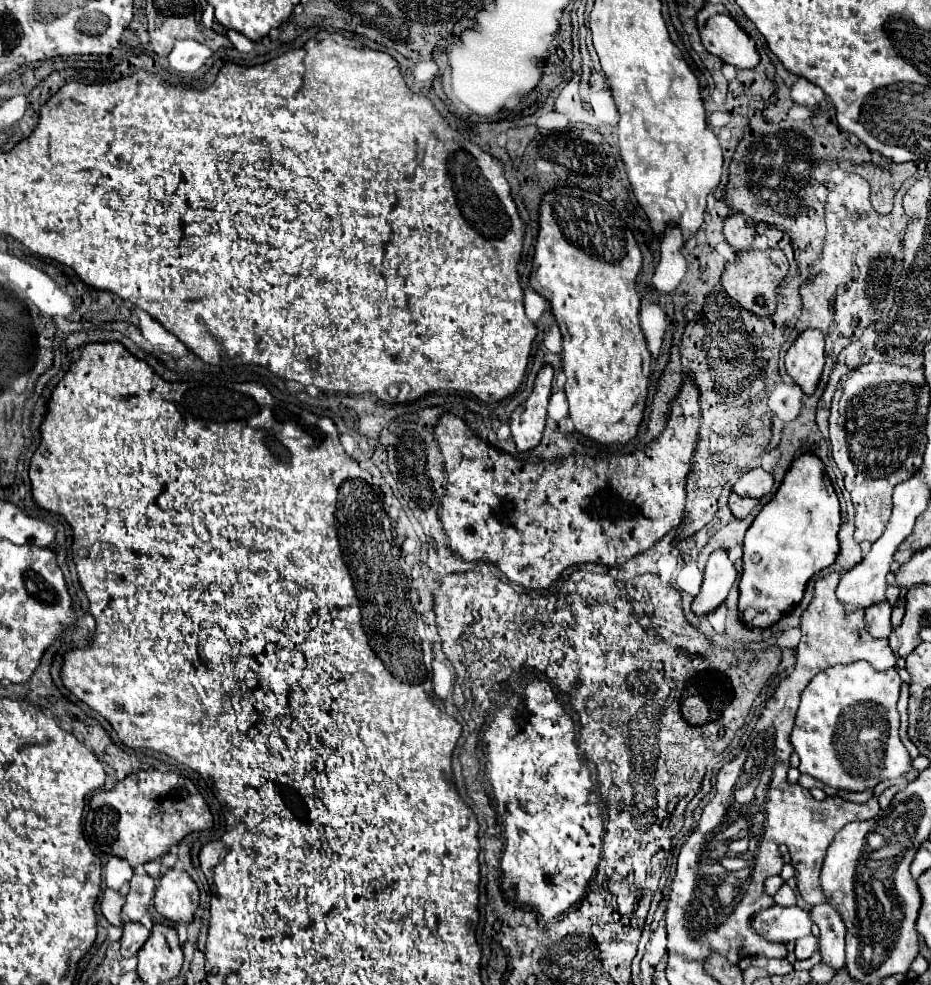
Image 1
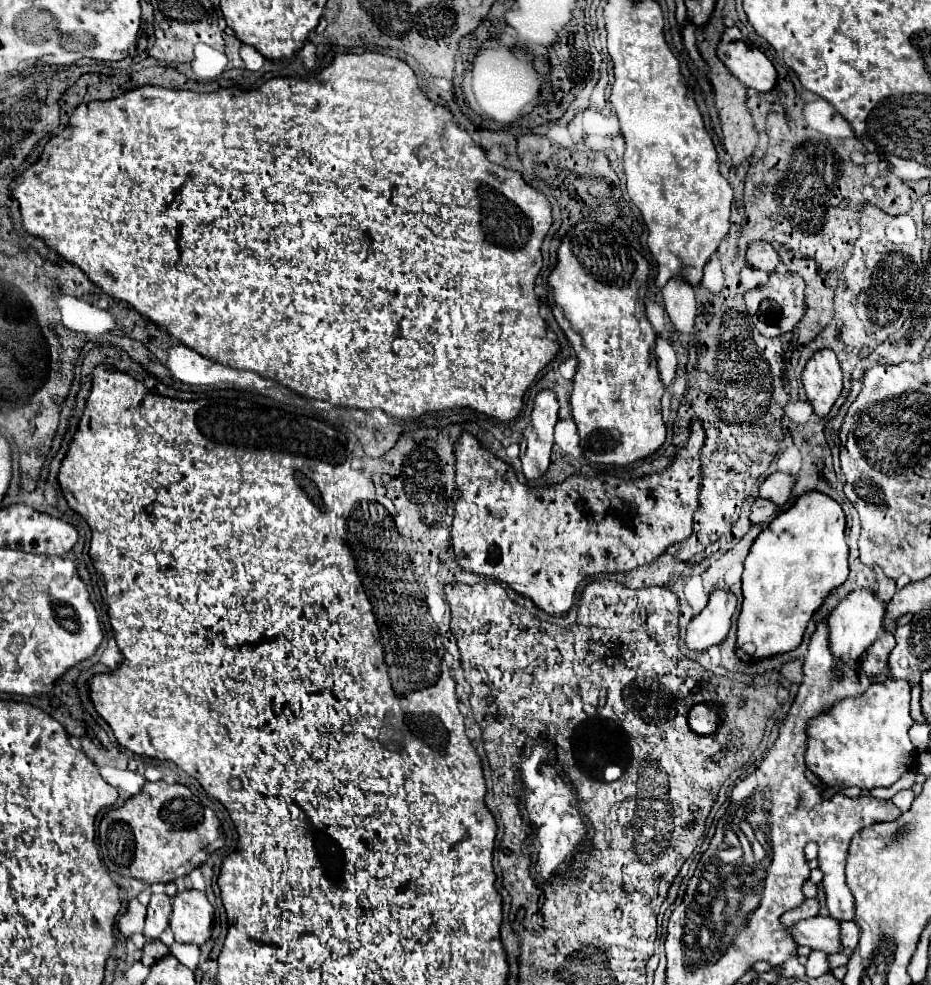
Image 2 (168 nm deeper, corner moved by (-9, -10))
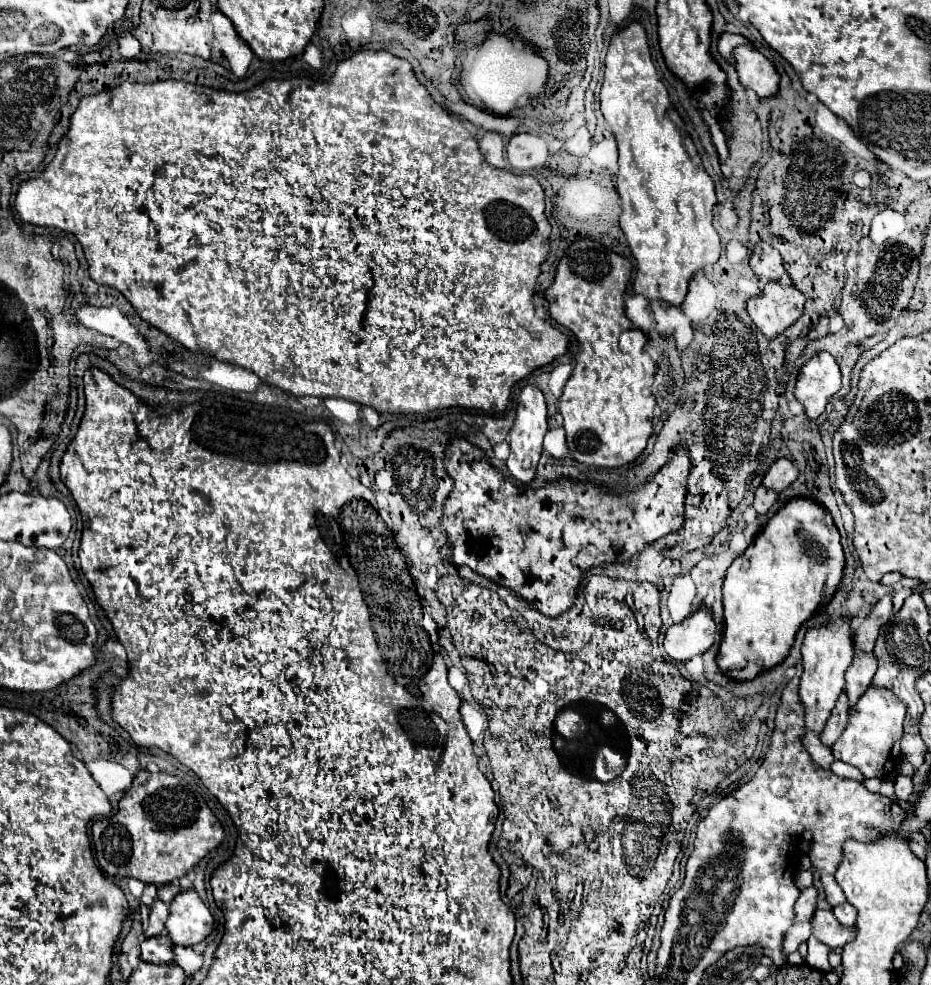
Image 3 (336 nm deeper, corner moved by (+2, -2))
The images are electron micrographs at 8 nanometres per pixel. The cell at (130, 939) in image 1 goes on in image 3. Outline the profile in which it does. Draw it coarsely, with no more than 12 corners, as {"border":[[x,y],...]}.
{"border":[[148,937],[140,945],[148,963],[172,963],[172,941]]}

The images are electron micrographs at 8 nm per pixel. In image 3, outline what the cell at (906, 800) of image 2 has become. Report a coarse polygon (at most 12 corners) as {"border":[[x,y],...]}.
{"border":[[898,775],[894,781],[896,799],[908,801],[914,787],[912,779]]}

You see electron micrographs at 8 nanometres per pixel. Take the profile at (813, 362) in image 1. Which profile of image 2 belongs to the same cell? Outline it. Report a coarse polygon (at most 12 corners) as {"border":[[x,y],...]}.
{"border":[[833,351],[811,357],[803,387],[817,417],[825,417],[843,391]]}

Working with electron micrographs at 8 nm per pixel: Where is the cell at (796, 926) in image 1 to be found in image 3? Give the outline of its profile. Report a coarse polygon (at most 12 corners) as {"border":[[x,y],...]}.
{"border":[[816,909],[812,935],[832,949],[856,933],[840,925],[832,911]]}

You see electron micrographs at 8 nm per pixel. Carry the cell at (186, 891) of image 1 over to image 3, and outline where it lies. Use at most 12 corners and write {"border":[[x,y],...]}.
{"border":[[194,889],[180,891],[166,921],[174,945],[196,945],[212,915]]}

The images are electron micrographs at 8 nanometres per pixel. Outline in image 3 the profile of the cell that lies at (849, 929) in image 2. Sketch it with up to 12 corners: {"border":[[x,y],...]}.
{"border":[[850,903],[834,907],[842,925],[854,927],[856,909]]}

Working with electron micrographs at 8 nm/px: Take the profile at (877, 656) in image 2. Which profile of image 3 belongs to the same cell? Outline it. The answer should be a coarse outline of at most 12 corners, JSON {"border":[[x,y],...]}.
{"border":[[860,653],[846,671],[850,707],[870,687],[878,661]]}

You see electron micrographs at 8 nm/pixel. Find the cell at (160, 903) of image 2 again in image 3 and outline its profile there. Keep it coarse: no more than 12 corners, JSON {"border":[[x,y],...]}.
{"border":[[156,899],[150,907],[146,937],[164,933],[168,905]]}

